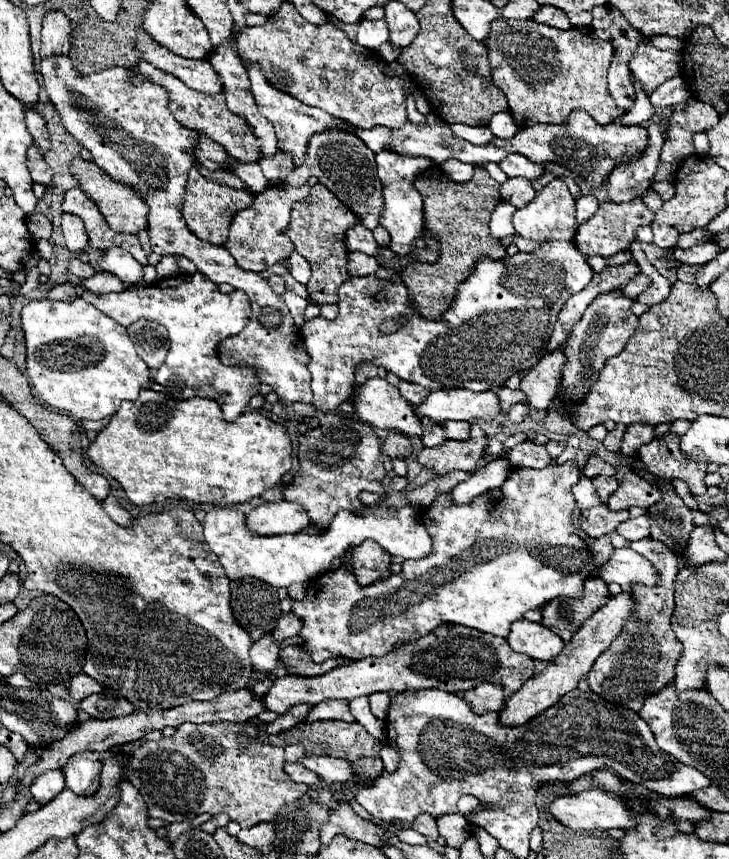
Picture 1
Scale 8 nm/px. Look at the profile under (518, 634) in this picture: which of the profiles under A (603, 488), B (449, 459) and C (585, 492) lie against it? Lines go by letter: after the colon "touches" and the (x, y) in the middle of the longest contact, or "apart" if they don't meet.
A: apart
B: apart
C: apart

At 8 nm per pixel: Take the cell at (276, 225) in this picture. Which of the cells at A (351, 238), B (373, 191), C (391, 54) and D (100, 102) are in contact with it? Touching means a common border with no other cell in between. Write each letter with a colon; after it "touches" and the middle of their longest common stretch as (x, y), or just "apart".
A: apart
B: touches (294, 186)
C: apart
D: touches (237, 263)

